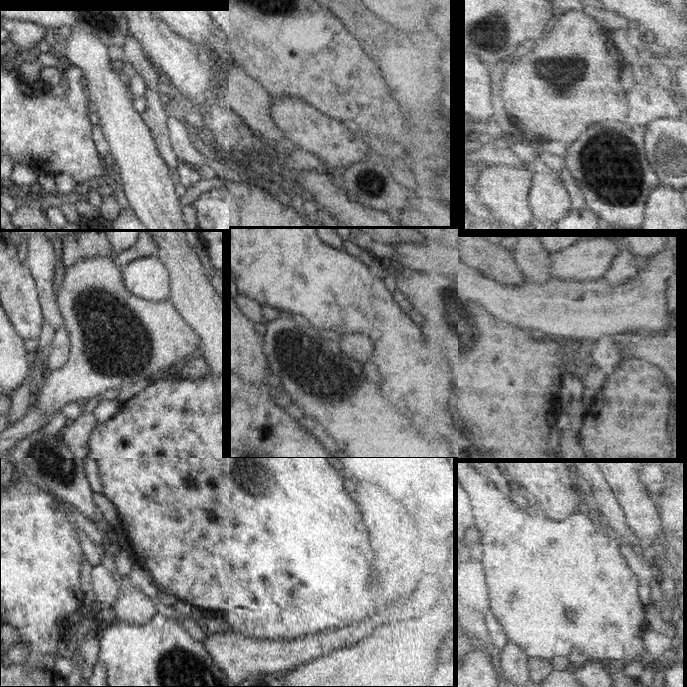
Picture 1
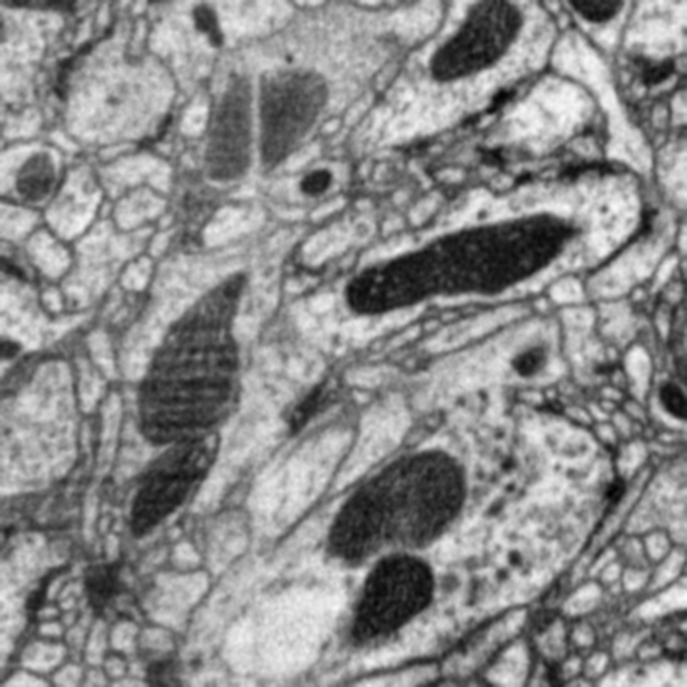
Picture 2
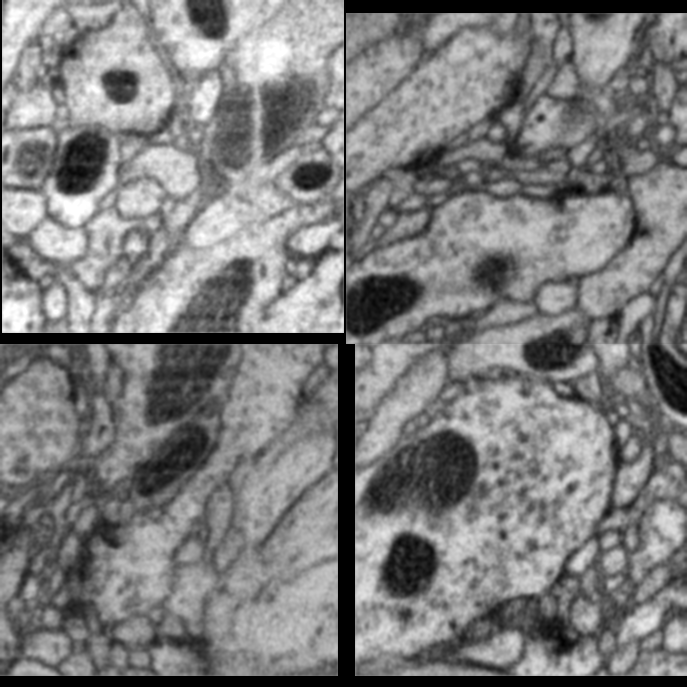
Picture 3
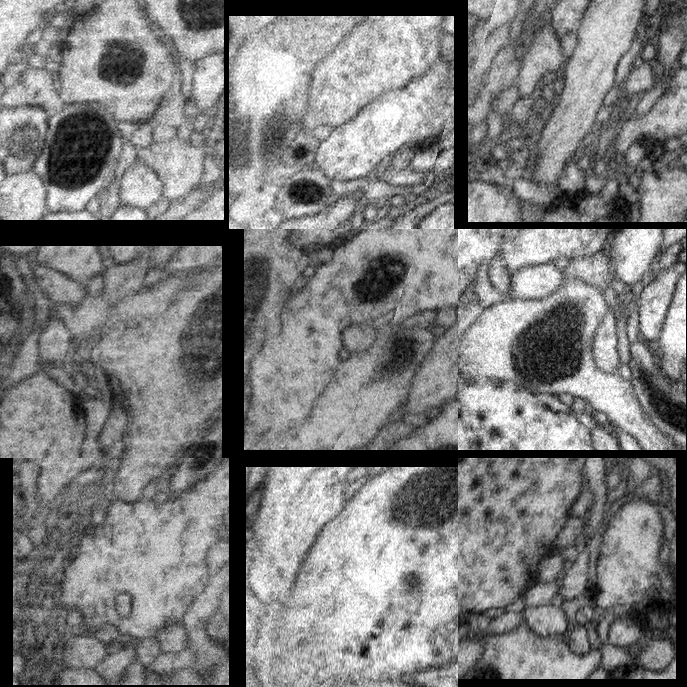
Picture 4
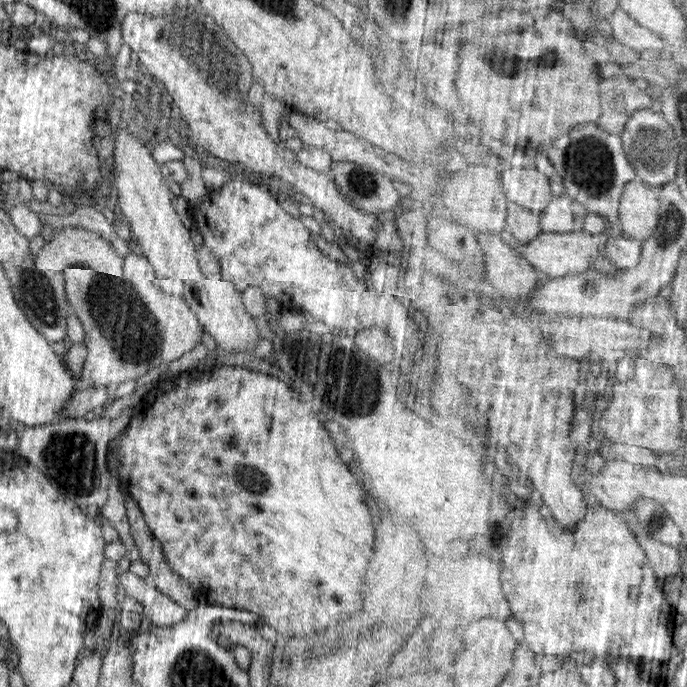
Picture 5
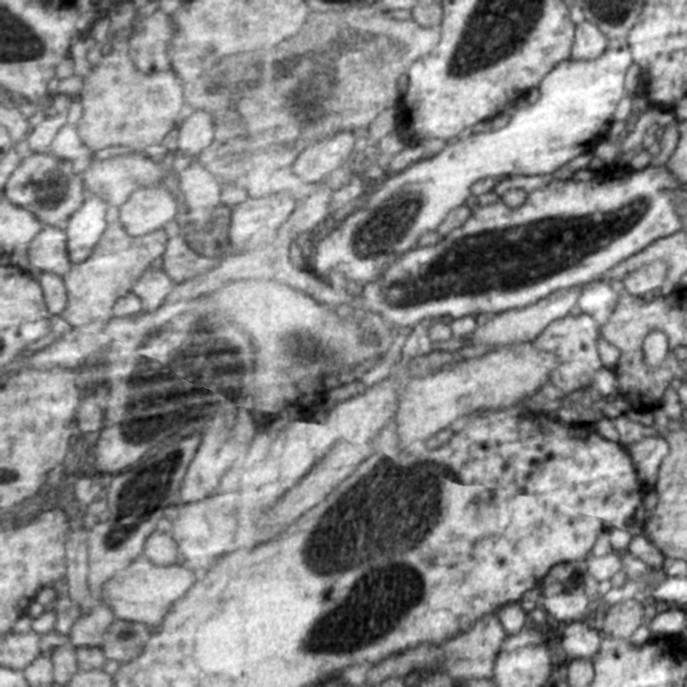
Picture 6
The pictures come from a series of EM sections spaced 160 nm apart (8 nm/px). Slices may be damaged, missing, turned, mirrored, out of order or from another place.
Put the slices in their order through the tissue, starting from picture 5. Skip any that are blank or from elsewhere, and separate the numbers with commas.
5, 1, 4, 3, 2, 6

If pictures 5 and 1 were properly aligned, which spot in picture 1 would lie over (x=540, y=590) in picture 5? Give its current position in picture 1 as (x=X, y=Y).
(x=521, y=593)

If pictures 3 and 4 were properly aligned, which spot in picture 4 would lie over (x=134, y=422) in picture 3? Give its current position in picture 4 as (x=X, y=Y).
(x=136, y=440)

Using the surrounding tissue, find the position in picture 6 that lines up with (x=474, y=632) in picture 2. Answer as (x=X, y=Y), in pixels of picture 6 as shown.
(x=462, y=628)

